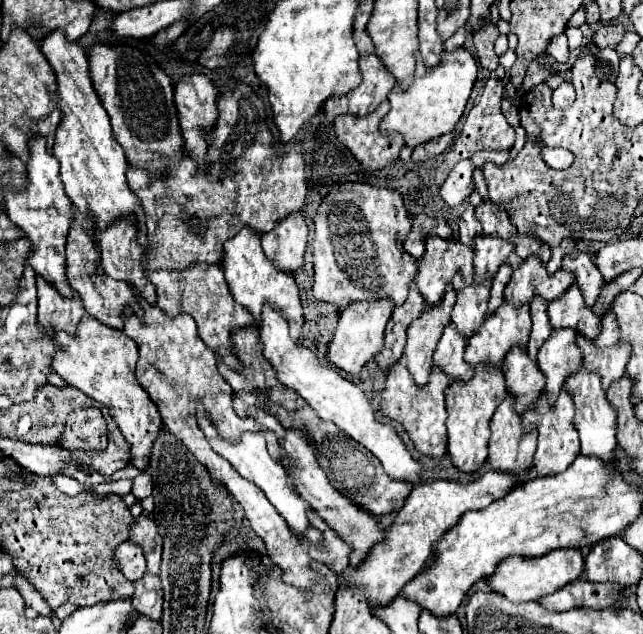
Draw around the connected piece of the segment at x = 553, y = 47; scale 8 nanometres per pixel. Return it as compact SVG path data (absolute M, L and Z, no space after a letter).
M561 33L559 37L551 39L551 45L547 45L547 53L557 61L557 63L567 63L569 61L569 47L567 47L567 37Z

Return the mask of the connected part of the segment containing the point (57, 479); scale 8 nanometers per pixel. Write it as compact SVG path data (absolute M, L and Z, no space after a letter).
M56 474L52 477L57 489L69 496L75 496L82 491L85 486L76 479L70 478L62 474Z

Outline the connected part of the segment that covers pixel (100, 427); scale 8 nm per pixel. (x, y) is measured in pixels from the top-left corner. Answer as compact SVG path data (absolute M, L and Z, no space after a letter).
M79 407L69 413L65 433L59 439L65 449L105 449L107 421L99 407Z

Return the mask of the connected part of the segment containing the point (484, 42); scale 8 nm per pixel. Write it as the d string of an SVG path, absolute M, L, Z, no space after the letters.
M483 19L481 27L473 31L477 57L479 57L481 65L485 69L489 69L489 71L495 71L499 67L499 57L493 51L493 43L495 43L497 35L499 35L499 31L497 31L497 27L489 19Z

